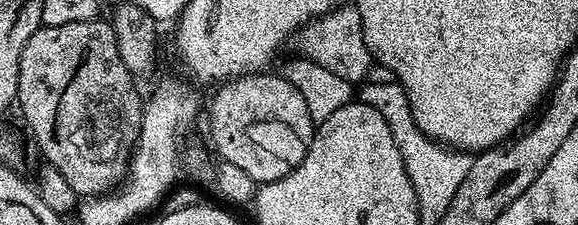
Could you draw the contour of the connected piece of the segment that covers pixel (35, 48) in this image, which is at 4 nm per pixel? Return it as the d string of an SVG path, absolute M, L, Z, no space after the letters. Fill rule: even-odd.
M101 18L80 21L79 23L65 23L59 27L42 27L36 33L32 33L32 41L24 45L24 53L20 53L20 81L18 82L18 97L16 107L22 110L38 147L49 166L54 167L72 185L72 189L80 197L97 197L107 194L119 186L125 180L130 165L131 152L134 150L134 143L137 141L141 129L142 110L144 108L143 96L138 96L134 88L135 76L131 75L124 61L120 57L120 49L116 45L116 33L109 22L102 23Z

